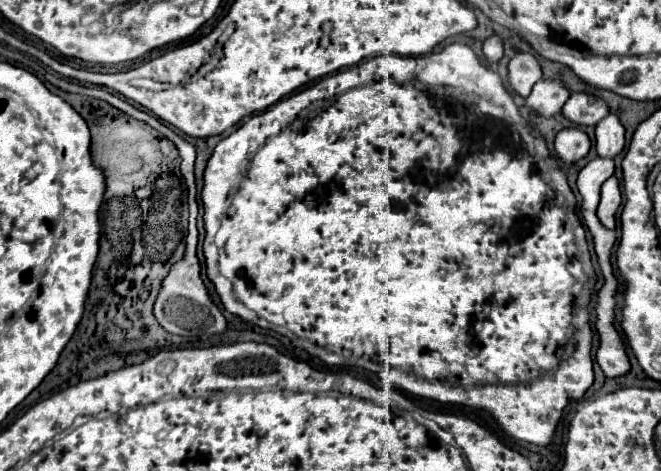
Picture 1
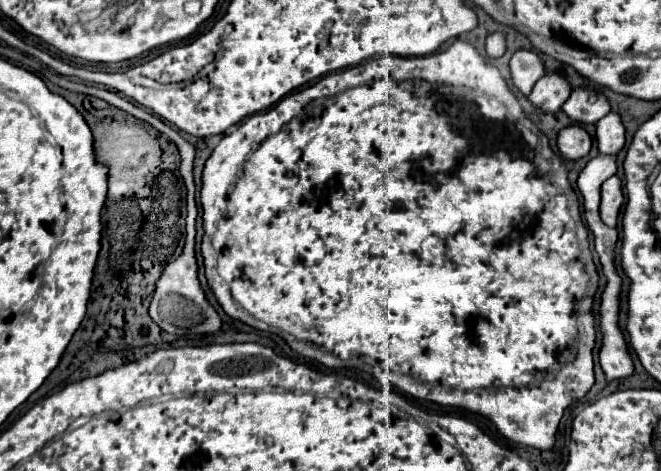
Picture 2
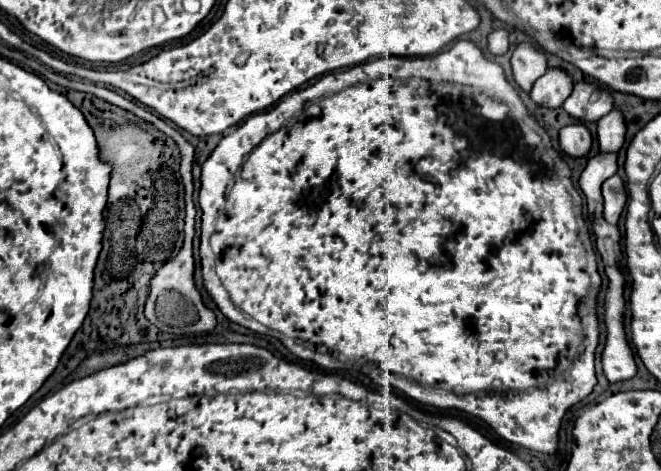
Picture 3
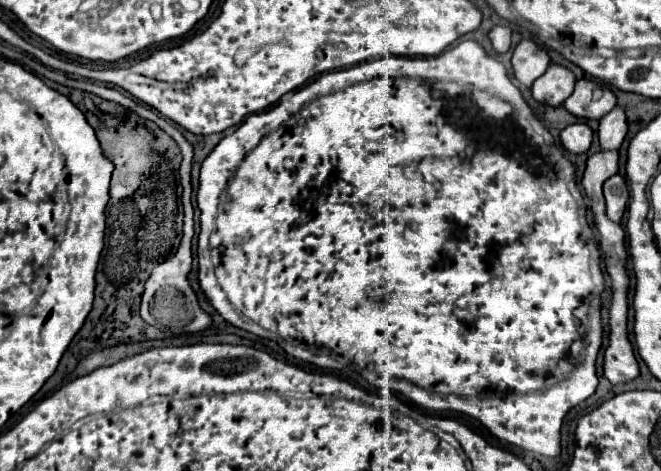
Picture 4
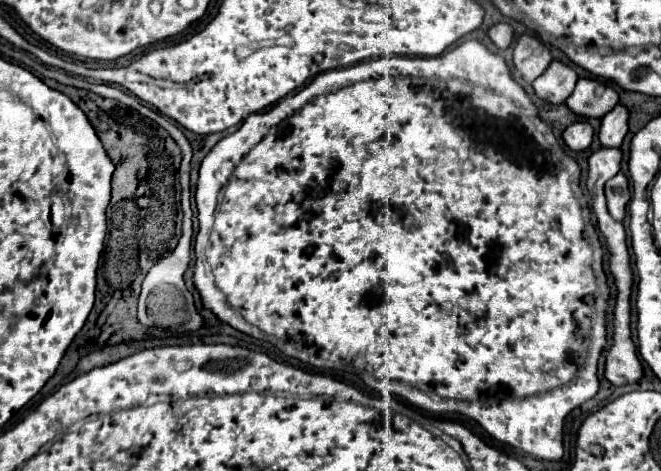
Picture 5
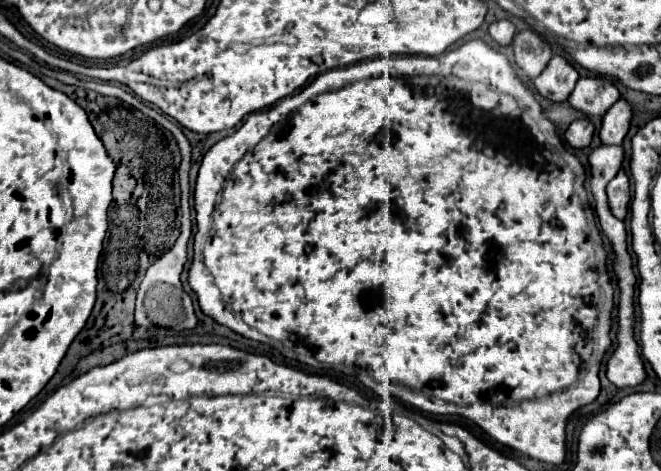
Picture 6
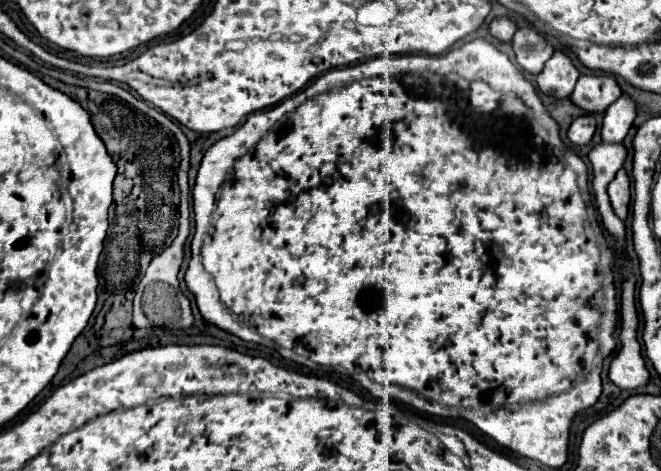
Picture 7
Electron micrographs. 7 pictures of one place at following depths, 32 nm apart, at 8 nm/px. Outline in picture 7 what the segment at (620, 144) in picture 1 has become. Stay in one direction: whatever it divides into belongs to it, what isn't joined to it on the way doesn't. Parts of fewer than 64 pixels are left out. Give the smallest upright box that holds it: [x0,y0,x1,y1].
[602,94,636,142]

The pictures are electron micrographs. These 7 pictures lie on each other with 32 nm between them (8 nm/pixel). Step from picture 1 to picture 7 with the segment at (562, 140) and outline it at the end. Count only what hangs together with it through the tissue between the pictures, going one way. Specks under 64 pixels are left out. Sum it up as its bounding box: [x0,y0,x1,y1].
[568,114,596,144]

